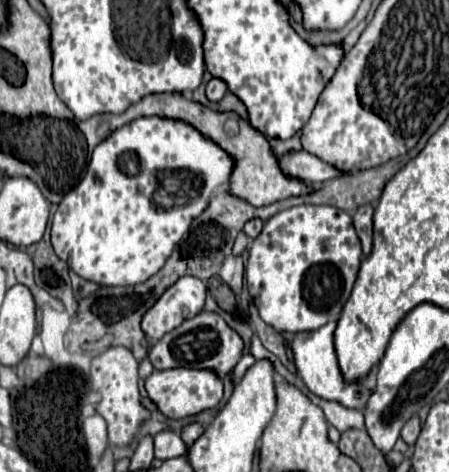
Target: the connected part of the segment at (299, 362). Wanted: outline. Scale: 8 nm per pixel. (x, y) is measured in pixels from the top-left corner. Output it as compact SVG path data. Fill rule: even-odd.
M328 322L328 324L320 326L318 330L296 334L296 338L292 342L294 364L296 364L298 374L302 376L304 384L308 386L308 390L312 394L316 394L324 400L330 400L330 402L338 402L346 408L356 408L356 410L364 412L368 398L374 392L376 378L374 376L362 376L356 382L346 382L342 378L342 372L340 372L340 366L338 366L338 356L336 356L336 350L334 350L334 328L336 328L336 324Z

